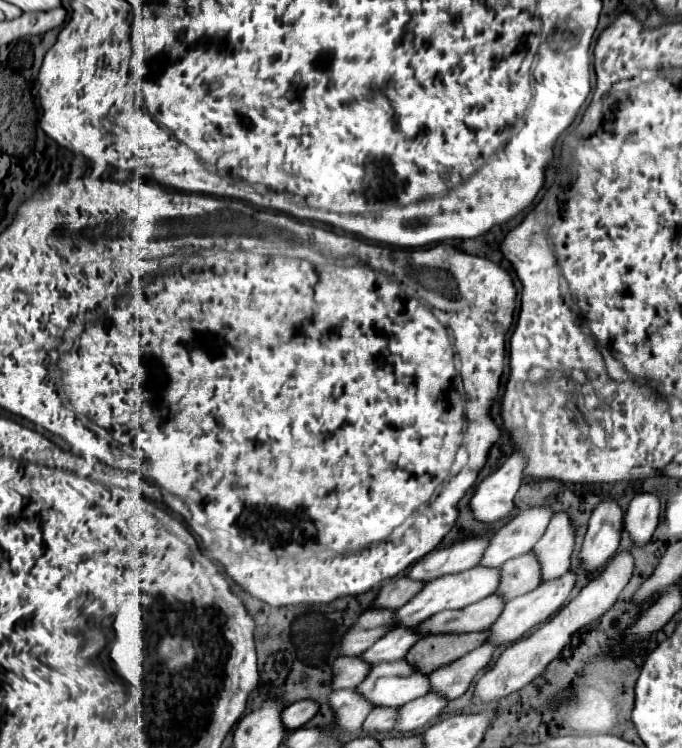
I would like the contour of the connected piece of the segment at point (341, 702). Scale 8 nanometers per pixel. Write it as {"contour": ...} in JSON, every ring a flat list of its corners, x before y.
{"contour":[[339,690,331,692,327,698,327,706,333,710,337,718,337,728,343,732,357,732,361,728,361,722,371,712,367,702,361,702,357,698,355,690]]}

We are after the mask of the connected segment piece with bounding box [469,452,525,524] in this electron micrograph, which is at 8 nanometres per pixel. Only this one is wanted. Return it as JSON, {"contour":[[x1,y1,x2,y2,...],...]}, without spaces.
{"contour":[[515,452,497,472,477,484,469,500,471,514,477,522,493,524,513,510,513,496,523,480,521,466,525,466,525,460,519,452]]}

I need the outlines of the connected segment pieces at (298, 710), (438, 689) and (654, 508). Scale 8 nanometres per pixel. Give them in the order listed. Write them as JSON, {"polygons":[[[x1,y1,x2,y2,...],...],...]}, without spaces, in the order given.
{"polygons":[[[301,700,295,704,289,704,287,708,283,708,281,712,281,724,285,730,297,730,301,726,305,726,319,710,319,704,309,702,309,700]],[[483,644,473,650,473,654,465,654,465,658,459,658,459,662,451,662,449,666,435,670,429,676,429,690,443,696,445,700,459,698,469,688,475,674,489,664,493,650,493,646]],[[637,494,625,514,625,532,635,546,645,546,659,524,659,498,655,494]]]}

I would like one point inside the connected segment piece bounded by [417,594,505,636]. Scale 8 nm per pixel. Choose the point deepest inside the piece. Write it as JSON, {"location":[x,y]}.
{"location":[477,617]}

